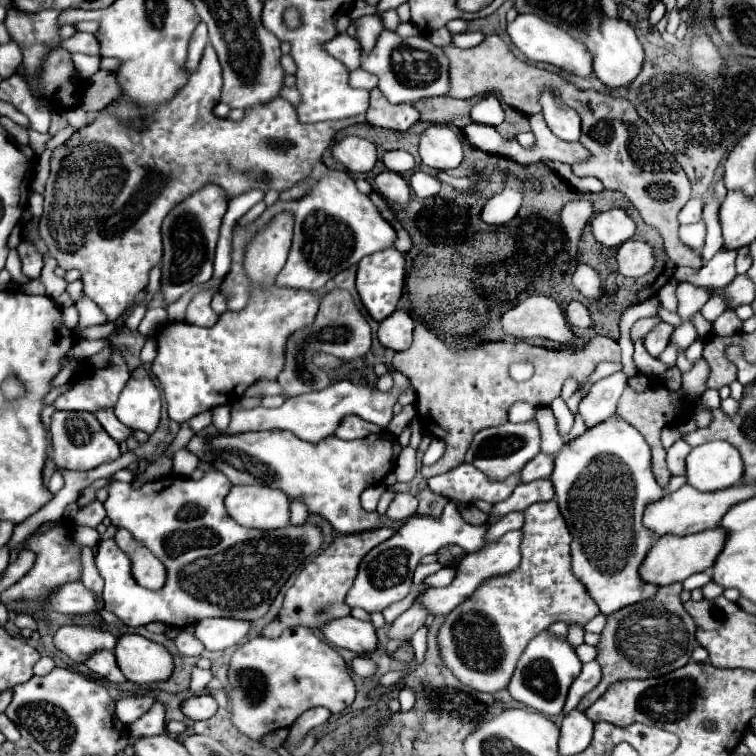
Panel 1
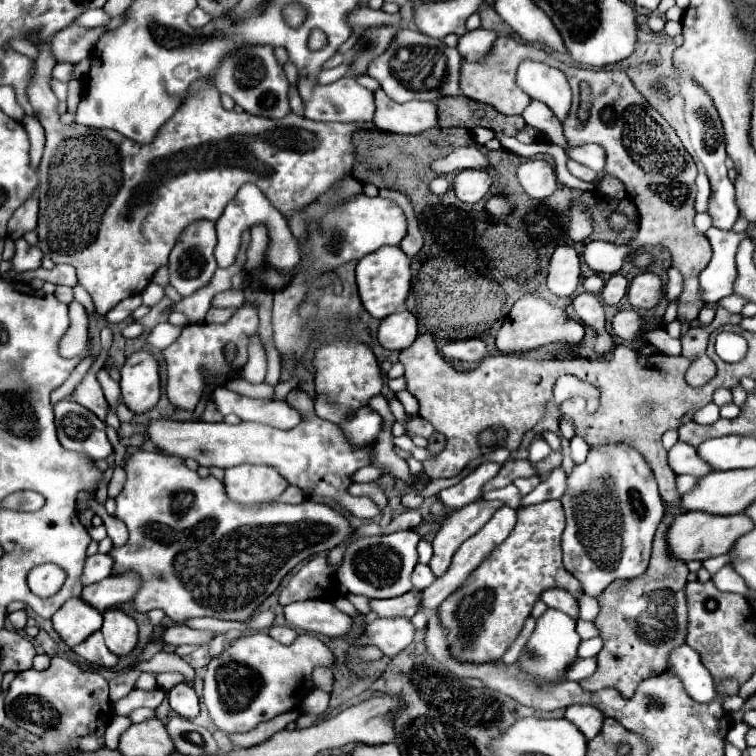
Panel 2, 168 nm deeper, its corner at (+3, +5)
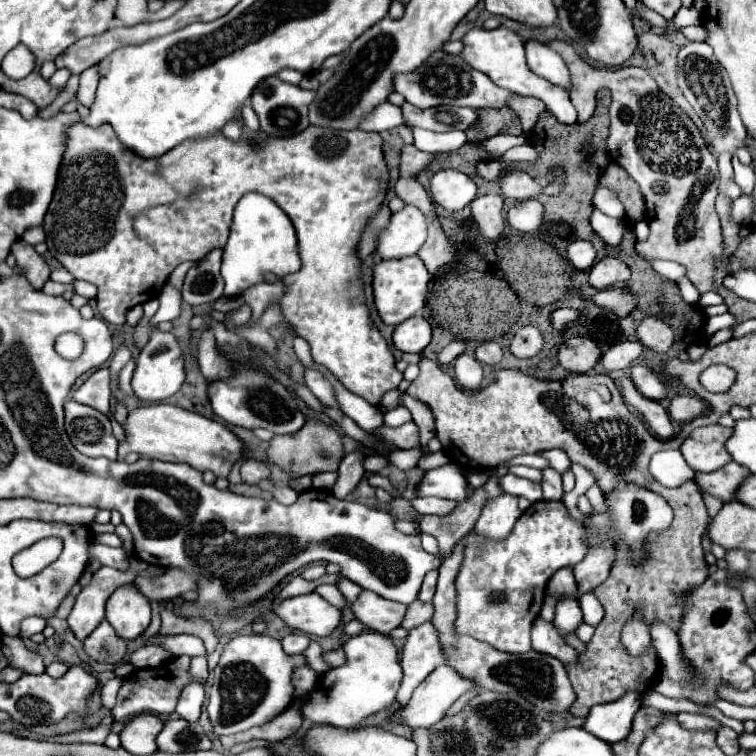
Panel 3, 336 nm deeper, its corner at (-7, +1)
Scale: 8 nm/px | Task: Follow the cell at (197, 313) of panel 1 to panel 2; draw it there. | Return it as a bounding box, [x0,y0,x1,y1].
[205,307,235,323]

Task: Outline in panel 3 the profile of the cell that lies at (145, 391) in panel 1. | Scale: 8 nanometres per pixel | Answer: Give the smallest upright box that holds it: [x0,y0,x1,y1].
[133,327,185,401]

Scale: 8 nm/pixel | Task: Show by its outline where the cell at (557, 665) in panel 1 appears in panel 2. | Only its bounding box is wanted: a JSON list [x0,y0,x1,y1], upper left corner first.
[517,609,581,685]

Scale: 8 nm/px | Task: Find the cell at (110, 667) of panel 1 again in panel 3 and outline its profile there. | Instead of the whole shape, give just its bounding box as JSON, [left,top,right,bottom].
[83,619,127,663]

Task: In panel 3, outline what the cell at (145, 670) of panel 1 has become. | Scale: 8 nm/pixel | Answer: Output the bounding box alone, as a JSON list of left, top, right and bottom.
[107,583,151,641]

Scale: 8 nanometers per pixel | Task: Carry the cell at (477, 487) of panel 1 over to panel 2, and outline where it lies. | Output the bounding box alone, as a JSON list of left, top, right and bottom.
[483,485,522,510]

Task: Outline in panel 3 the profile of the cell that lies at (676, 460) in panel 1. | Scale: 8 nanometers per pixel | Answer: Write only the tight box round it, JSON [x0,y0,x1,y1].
[697,461,751,503]

